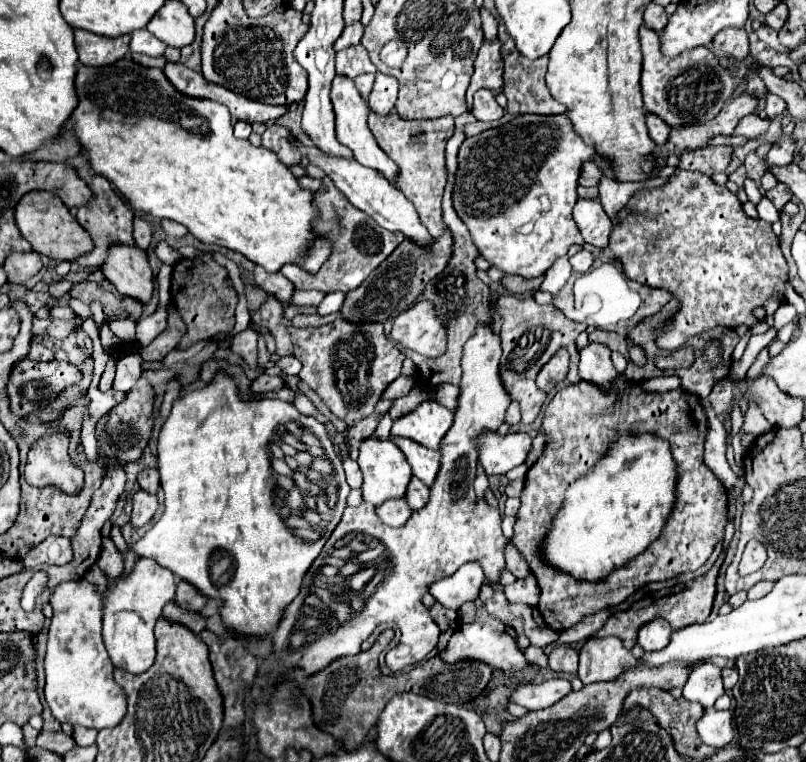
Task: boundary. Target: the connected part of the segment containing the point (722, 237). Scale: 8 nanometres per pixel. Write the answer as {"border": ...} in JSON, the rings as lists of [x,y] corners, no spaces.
{"border":[[[677,170],[677,174],[671,176],[671,182],[663,188],[635,192],[627,208],[635,208],[637,214],[623,218],[621,226],[613,230],[609,250],[619,258],[631,280],[665,288],[681,300],[681,310],[673,316],[671,326],[657,338],[659,348],[677,350],[691,336],[715,326],[751,326],[757,322],[753,310],[765,306],[769,298],[777,298],[779,304],[785,302],[789,268],[771,226],[763,220],[749,218],[743,212],[739,198],[725,186],[713,184],[709,176],[701,172]]]}

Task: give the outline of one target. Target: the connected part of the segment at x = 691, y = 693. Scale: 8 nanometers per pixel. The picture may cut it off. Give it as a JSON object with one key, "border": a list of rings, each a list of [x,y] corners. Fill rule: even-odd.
{"border":[[[703,664],[695,668],[683,688],[683,696],[697,700],[703,708],[711,708],[719,696],[723,696],[721,668],[715,664]]]}

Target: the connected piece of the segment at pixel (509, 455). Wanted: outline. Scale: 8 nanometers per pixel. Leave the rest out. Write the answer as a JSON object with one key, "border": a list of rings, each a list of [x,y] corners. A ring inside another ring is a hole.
{"border":[[[485,432],[477,438],[479,444],[479,462],[485,468],[487,476],[505,474],[511,468],[523,464],[531,452],[531,436],[525,432],[499,436],[497,432]]]}

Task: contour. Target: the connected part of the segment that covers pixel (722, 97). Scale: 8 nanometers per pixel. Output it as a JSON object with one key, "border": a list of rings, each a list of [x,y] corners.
{"border":[[[643,26],[639,30],[639,36],[641,36],[641,50],[643,50],[641,88],[643,88],[645,110],[649,114],[659,116],[671,128],[713,120],[737,88],[735,78],[729,74],[725,66],[719,64],[715,54],[707,46],[697,46],[677,56],[663,56],[661,40],[655,30]]]}

